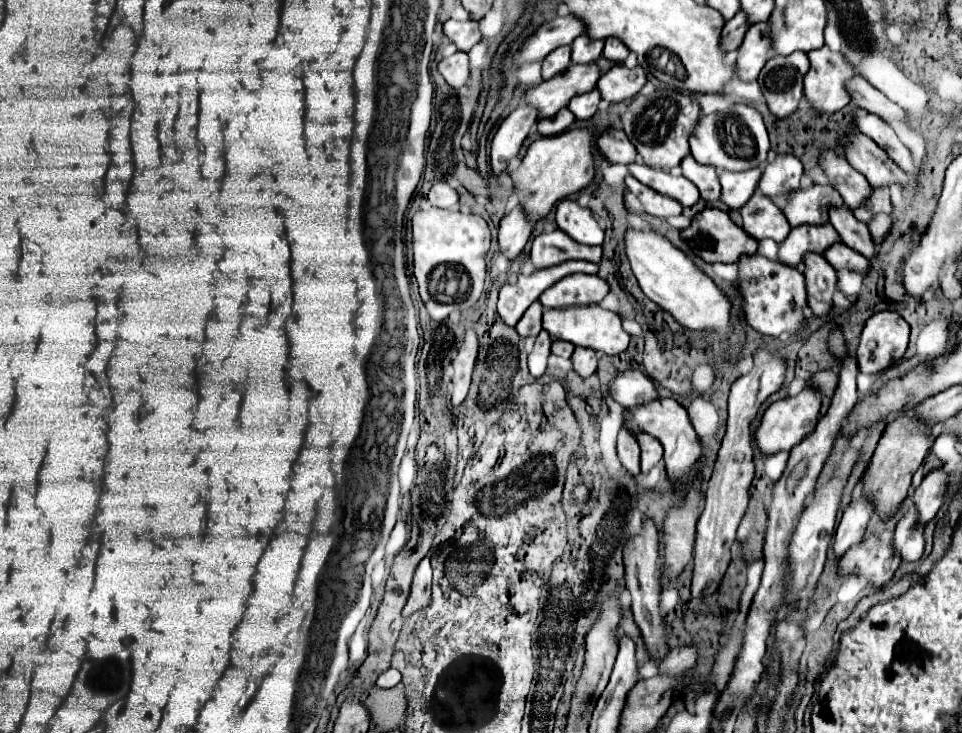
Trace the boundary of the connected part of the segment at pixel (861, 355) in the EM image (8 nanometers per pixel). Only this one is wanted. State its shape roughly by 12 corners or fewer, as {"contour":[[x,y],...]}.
{"contour":[[895,312],[871,316],[857,362],[879,374],[905,354],[909,324]]}

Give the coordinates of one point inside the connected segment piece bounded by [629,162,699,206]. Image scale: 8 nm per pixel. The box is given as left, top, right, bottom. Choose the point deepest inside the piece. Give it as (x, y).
(678, 187)

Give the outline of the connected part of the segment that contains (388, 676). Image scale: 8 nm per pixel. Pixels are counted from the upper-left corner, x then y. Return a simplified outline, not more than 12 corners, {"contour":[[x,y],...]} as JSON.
{"contour":[[389,668],[379,676],[377,686],[393,688],[401,682],[399,670]]}

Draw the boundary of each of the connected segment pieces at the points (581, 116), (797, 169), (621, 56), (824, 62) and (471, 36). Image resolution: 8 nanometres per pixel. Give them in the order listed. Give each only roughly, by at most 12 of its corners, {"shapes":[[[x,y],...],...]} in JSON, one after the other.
{"shapes":[[[599,90],[575,96],[569,110],[577,120],[589,120],[601,100]],[[777,154],[759,180],[773,198],[797,190],[803,166],[793,154]],[[607,38],[603,56],[623,62],[629,56],[627,46],[617,38]],[[841,52],[807,54],[805,98],[825,114],[851,102],[853,78]],[[447,20],[443,34],[461,52],[481,40],[475,20]]]}

